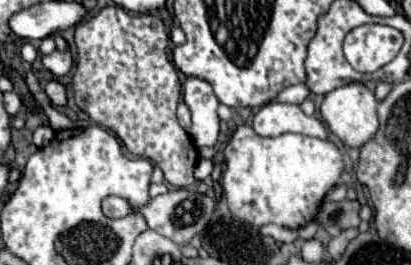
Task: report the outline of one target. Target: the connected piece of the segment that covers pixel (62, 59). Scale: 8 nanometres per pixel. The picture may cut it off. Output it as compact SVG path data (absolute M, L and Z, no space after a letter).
M56 49L54 53L42 57L42 65L44 65L44 69L48 69L54 77L64 77L64 75L72 69L72 65L74 65L72 51L70 51L70 49L64 49L64 51Z

